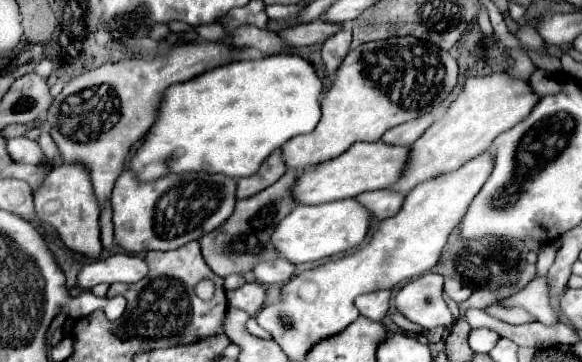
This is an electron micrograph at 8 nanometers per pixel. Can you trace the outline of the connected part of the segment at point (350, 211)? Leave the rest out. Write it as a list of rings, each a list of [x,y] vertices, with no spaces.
[[[342,199],[322,205],[298,205],[290,215],[286,215],[284,221],[280,221],[276,231],[272,233],[272,243],[280,257],[292,263],[314,263],[362,245],[368,235],[370,223],[370,211],[356,199]]]

